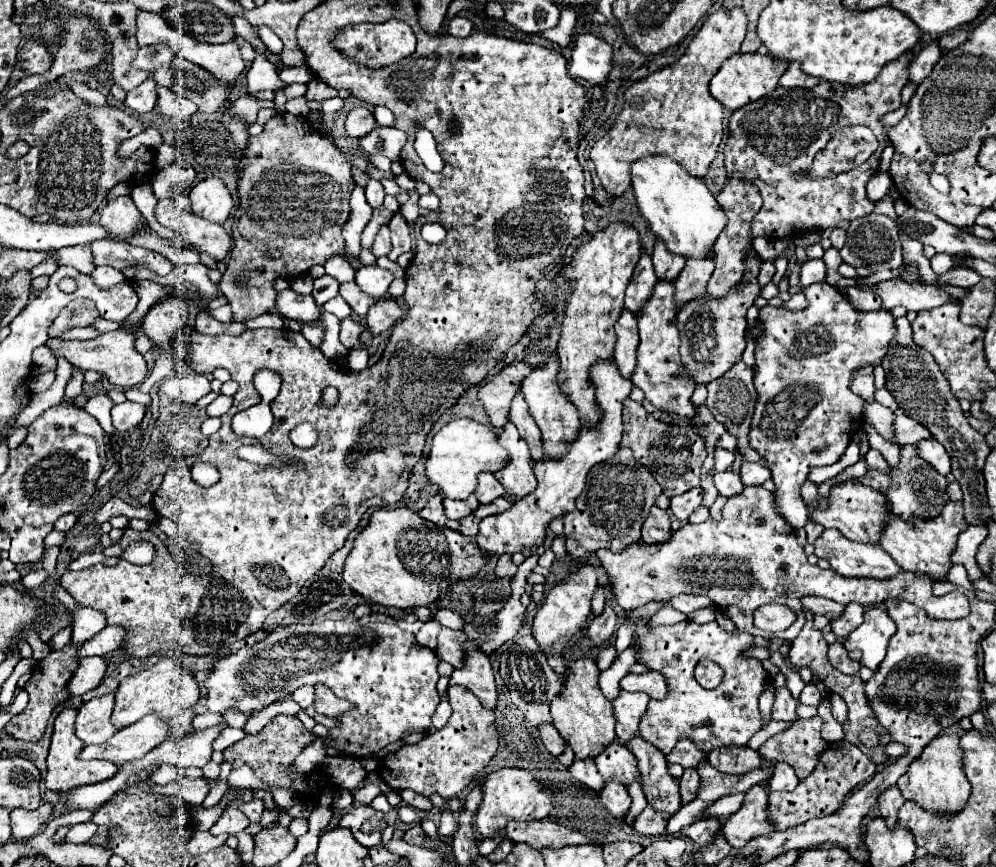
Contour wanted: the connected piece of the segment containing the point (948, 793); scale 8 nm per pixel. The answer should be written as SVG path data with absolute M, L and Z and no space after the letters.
M942 734L928 742L918 760L914 760L908 772L898 780L898 788L904 798L914 798L922 808L930 812L958 812L964 808L970 796L970 782L964 772L964 752L956 734Z

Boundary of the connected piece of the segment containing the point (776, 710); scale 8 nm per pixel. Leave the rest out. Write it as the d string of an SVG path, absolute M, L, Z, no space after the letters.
M776 688L772 720L796 720L796 702L788 688Z

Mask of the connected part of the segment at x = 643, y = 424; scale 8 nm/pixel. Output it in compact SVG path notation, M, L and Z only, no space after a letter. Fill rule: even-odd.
M624 402L624 434L620 446L626 446L634 452L636 462L650 468L654 478L662 484L668 498L682 494L690 488L700 486L700 468L706 460L706 448L702 436L688 424L666 424L650 416L640 402Z

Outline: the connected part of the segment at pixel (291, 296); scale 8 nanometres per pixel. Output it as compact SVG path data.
M286 288L276 294L276 310L284 318L292 318L298 322L316 322L320 318L320 310L312 296L300 296L292 288Z

